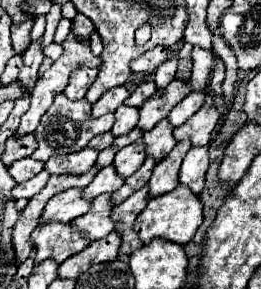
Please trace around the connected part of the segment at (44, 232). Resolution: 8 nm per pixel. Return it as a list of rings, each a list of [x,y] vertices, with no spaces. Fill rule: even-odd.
[[[51,221],[51,223],[41,223],[33,235],[33,245],[37,247],[37,257],[35,263],[49,259],[55,259],[57,263],[63,263],[71,255],[79,253],[83,247],[87,247],[91,241],[79,233],[73,225]]]

